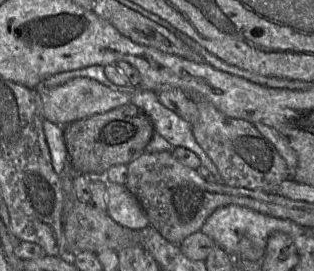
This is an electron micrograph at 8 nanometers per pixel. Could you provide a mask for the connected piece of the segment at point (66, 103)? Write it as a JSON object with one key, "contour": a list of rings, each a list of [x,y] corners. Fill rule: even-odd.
{"contour":[[[74,78],[62,86],[54,88],[41,85],[35,90],[42,103],[44,119],[60,126],[127,105],[131,100],[131,94],[114,91],[89,78]]]}

